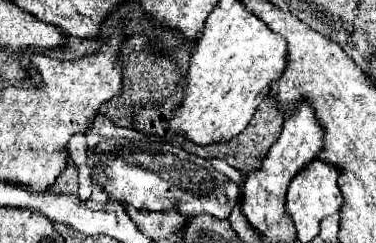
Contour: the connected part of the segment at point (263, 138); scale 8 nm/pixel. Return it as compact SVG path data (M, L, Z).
M267 97L259 107L257 113L253 115L253 121L249 121L249 129L245 129L245 133L239 133L237 137L233 137L233 141L225 141L225 145L207 145L207 147L199 147L199 145L187 145L187 151L199 157L219 157L223 161L227 161L229 165L233 165L235 169L249 173L253 169L257 169L257 165L261 165L265 153L269 151L269 147L277 141L279 133L281 133L281 125L283 125L283 111L279 107L279 101L275 97Z

